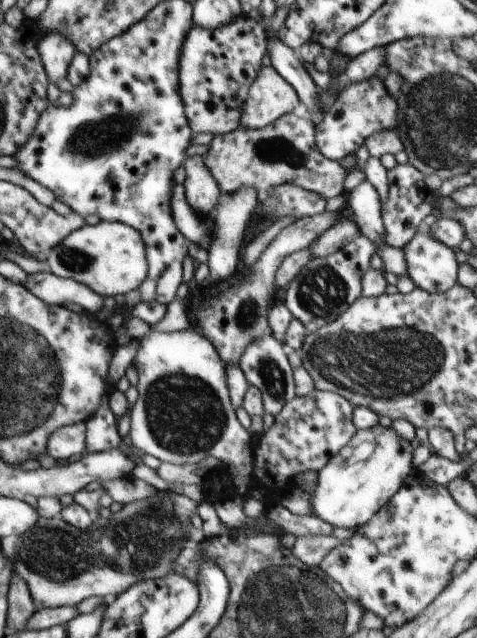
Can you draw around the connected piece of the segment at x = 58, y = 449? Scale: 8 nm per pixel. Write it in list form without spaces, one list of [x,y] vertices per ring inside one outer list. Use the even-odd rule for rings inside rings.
[[[82,421],[75,425],[58,427],[58,430],[50,435],[48,455],[55,460],[68,460],[72,455],[84,455],[85,449],[87,449],[85,440],[86,425]]]

